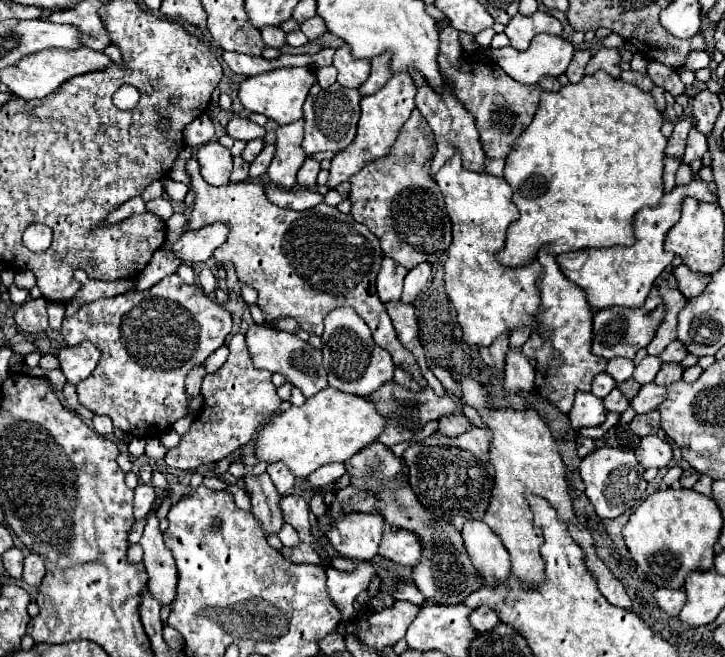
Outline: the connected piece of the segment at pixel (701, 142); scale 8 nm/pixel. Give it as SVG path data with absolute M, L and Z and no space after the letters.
M692 128L690 134L688 134L688 144L686 144L686 152L684 152L684 162L690 164L694 158L702 158L706 150L708 150L706 136L700 134L696 128Z

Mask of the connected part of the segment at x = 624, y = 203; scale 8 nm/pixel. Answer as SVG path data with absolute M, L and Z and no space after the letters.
M604 70L584 76L578 84L566 84L558 92L544 92L538 112L506 158L504 178L514 190L512 200L520 210L520 218L510 224L506 246L496 254L496 260L504 268L520 268L536 260L536 254L546 244L550 244L552 256L586 246L632 246L634 214L644 206L658 206L664 196L662 162L666 138L660 132L662 120L652 96L620 78L612 78Z

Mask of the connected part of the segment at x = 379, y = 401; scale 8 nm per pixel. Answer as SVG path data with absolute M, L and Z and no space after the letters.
M394 380L384 382L378 390L368 394L366 398L374 404L374 408L386 420L386 428L378 438L386 446L408 442L408 440L414 438L414 434L418 434L424 428L426 422L430 422L434 418L440 418L440 416L450 416L450 414L456 412L456 404L450 396L436 396L432 388L422 388L420 392L412 392L412 390L396 384Z

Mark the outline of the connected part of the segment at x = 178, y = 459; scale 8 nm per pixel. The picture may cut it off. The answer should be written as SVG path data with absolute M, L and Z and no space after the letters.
M234 334L228 346L230 354L224 366L214 374L208 374L202 382L204 406L200 410L200 418L192 422L190 432L180 440L180 444L168 450L164 456L164 462L170 468L194 470L200 466L216 464L230 452L248 444L254 432L262 428L264 420L270 418L282 404L280 396L276 394L276 386L270 382L270 372L254 368L244 334Z

